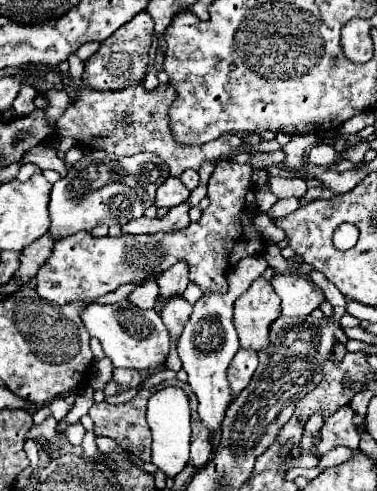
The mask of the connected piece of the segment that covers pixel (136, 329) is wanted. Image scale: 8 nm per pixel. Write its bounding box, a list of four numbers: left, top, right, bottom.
[80,300,170,370]

